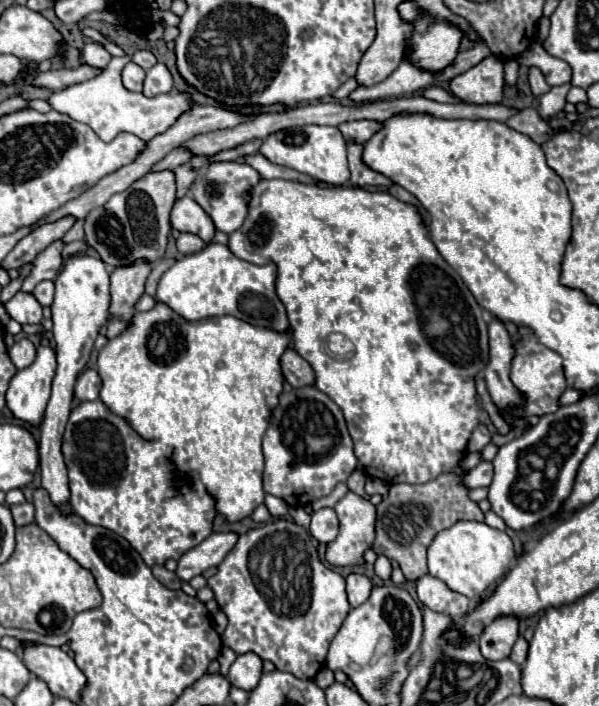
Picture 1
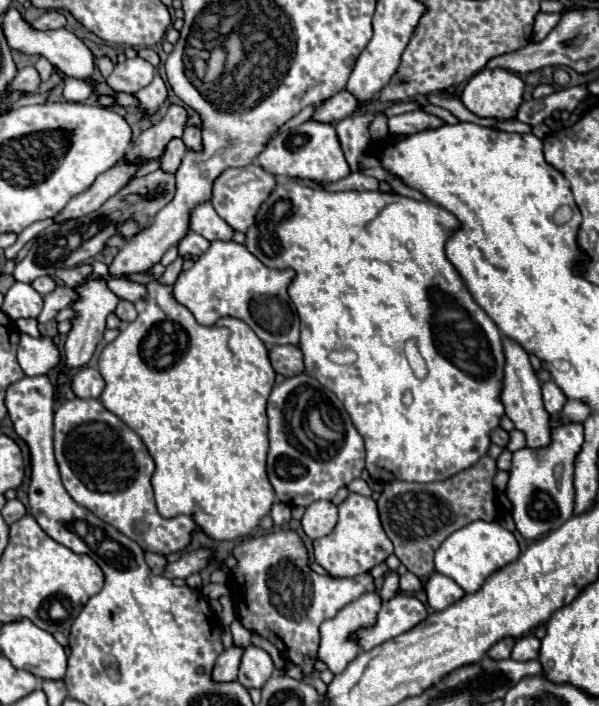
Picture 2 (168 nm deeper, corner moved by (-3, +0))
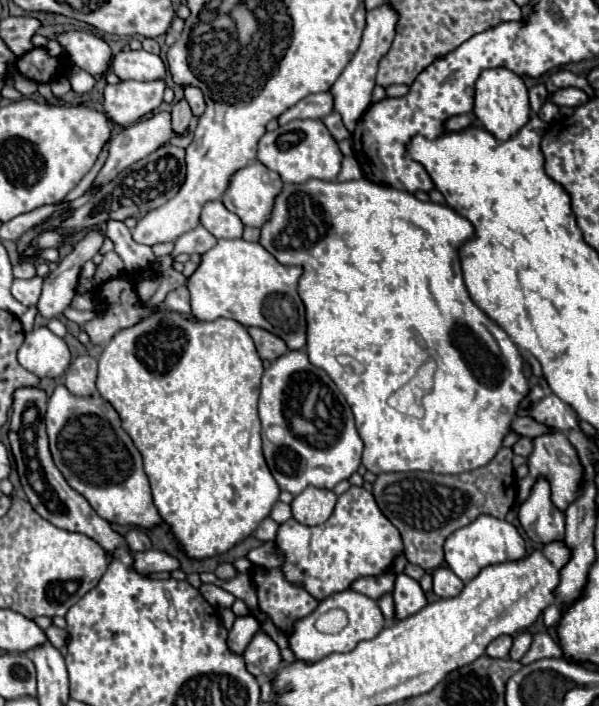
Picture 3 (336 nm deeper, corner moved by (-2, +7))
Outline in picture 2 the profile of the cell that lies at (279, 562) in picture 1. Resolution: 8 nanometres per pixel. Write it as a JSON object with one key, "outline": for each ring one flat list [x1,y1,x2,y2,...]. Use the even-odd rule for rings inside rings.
{"outline":[[277,530,263,538,245,540,233,550,233,556,239,560,233,572,233,590,235,594,243,594,235,596,241,624,275,644,277,650,305,674,313,672,313,662,317,660,319,624,333,618,363,592,375,592,371,574,341,580,315,574,309,568,307,550,293,530],[239,578,243,578,243,584,239,584]]}

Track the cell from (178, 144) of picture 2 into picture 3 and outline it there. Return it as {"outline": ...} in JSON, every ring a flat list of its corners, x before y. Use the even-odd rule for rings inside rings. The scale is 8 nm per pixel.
{"outline":[[180,101,172,107,172,131,178,135,178,137,186,137,188,135,188,125,190,125,190,119,192,119,192,111,188,107,186,101]]}

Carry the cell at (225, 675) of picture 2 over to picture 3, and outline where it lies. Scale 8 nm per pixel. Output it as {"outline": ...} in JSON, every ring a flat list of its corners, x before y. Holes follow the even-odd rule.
{"outline":[[248,615,248,617,238,617,234,621,234,627,230,629,230,635,228,635,228,649,236,655,242,655,246,645,250,643,250,639,254,637,254,633,260,629,260,623]]}

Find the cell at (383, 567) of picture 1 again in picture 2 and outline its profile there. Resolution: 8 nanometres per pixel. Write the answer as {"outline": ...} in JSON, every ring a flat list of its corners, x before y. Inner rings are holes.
{"outline":[[389,572,385,576,385,584,383,584,379,596,381,596,381,600,391,600,391,596,395,596,397,592,399,592,399,574,397,572]]}

